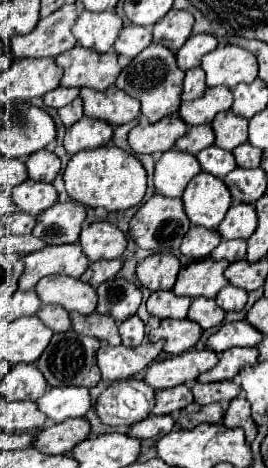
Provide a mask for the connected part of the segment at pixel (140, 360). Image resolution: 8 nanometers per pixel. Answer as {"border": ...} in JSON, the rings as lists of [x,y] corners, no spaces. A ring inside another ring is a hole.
{"border":[[[145,340],[135,348],[109,346],[107,342],[101,342],[101,348],[97,352],[97,366],[105,380],[125,380],[141,372],[145,366],[149,366],[159,356],[161,350],[163,350],[161,340],[157,344]]]}

